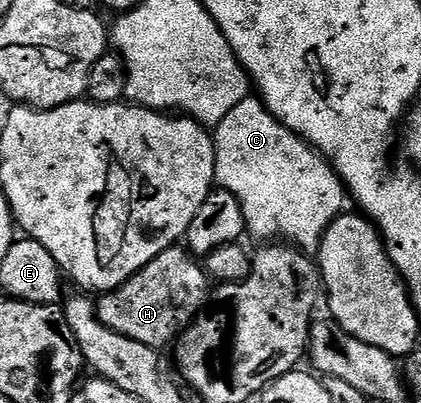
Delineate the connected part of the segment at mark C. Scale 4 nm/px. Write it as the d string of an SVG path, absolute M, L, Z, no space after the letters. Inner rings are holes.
M258 97L238 101L214 129L216 140L216 183L238 197L249 236L260 241L287 241L305 253L316 253L327 227L345 210L346 188L332 164L290 129L280 124Z

